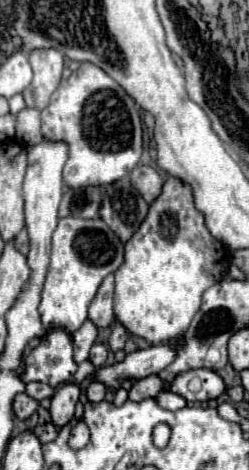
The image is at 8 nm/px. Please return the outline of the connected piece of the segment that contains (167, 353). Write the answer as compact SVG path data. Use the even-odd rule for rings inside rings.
M173 338L169 344L151 346L147 350L135 350L125 356L123 362L115 362L109 366L101 366L93 374L89 374L91 380L103 382L107 388L121 388L123 380L143 380L151 374L159 374L169 362L173 362L175 346L181 342L179 338Z

